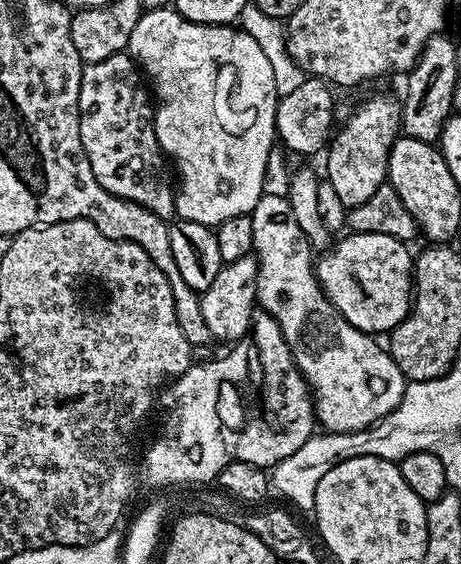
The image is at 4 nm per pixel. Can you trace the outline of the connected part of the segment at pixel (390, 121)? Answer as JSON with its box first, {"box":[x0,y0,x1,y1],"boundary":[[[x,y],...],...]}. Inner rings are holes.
{"box":[326,96,402,208],"boundary":[[[372,96],[358,105],[352,117],[331,137],[326,148],[326,182],[334,186],[345,208],[362,206],[362,202],[368,201],[378,186],[386,183],[390,150],[402,132],[400,109],[401,105],[397,101],[395,104],[388,96]]]}

